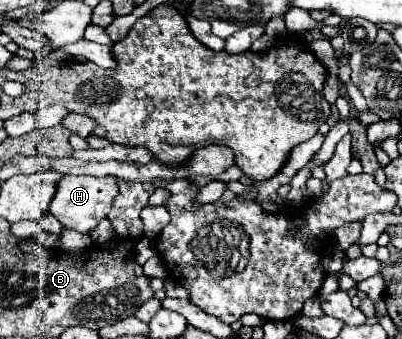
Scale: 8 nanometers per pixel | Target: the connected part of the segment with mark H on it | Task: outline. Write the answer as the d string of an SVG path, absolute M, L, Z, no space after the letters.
M64 174L62 180L56 182L56 194L52 198L50 212L62 222L64 228L88 234L102 218L108 216L108 212L112 208L112 200L116 194L118 194L118 180L116 178Z

